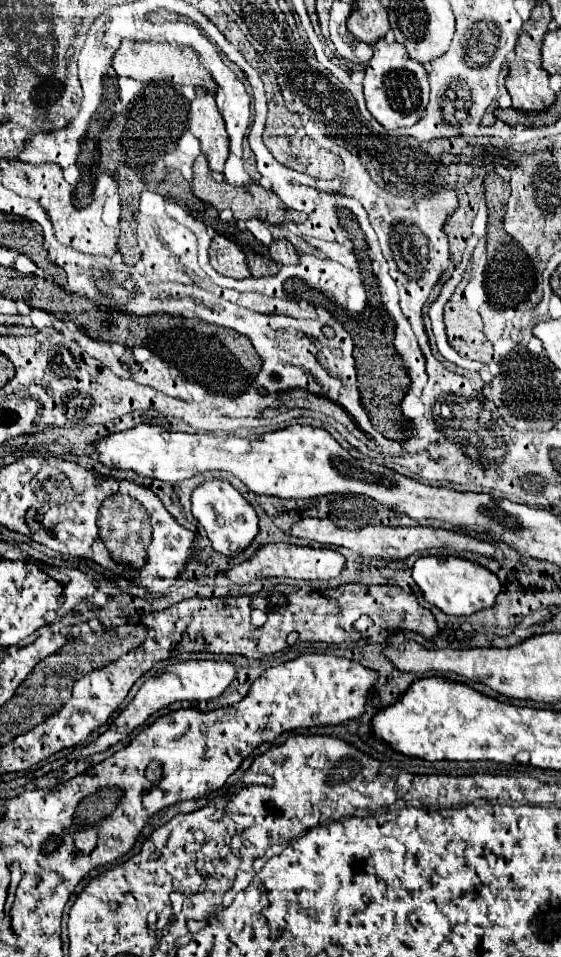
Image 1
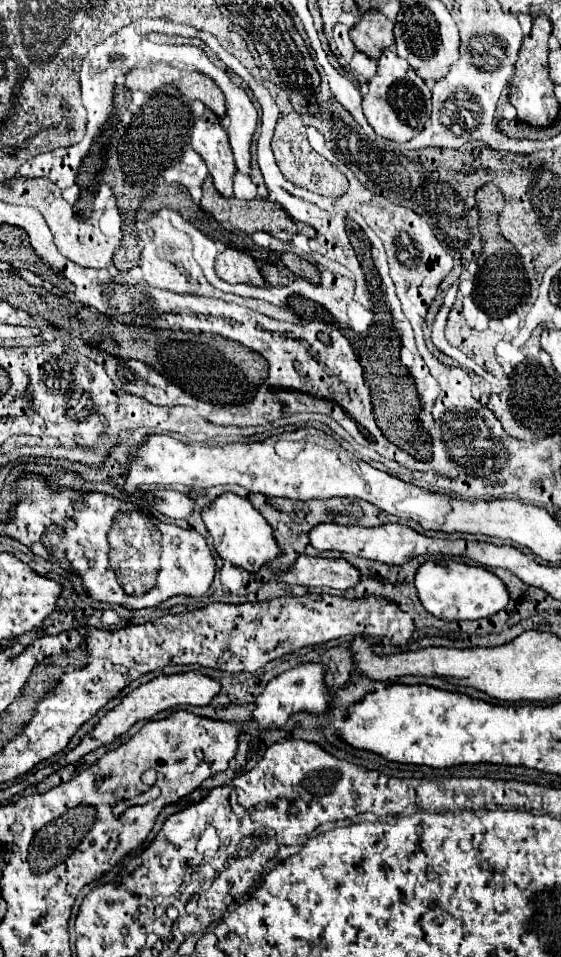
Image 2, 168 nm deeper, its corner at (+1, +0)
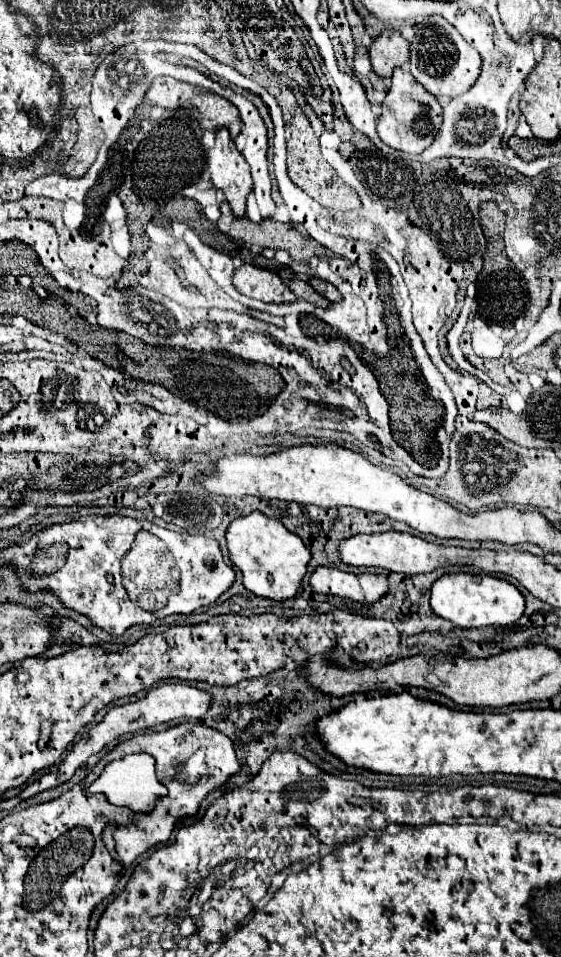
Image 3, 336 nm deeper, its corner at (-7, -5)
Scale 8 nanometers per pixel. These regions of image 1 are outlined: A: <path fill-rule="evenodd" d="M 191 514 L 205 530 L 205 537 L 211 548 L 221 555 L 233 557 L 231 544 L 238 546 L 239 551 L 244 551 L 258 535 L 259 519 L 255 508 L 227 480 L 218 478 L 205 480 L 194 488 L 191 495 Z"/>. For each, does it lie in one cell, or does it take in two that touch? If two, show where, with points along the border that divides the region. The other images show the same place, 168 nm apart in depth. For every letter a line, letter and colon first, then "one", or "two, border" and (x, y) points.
A: one

